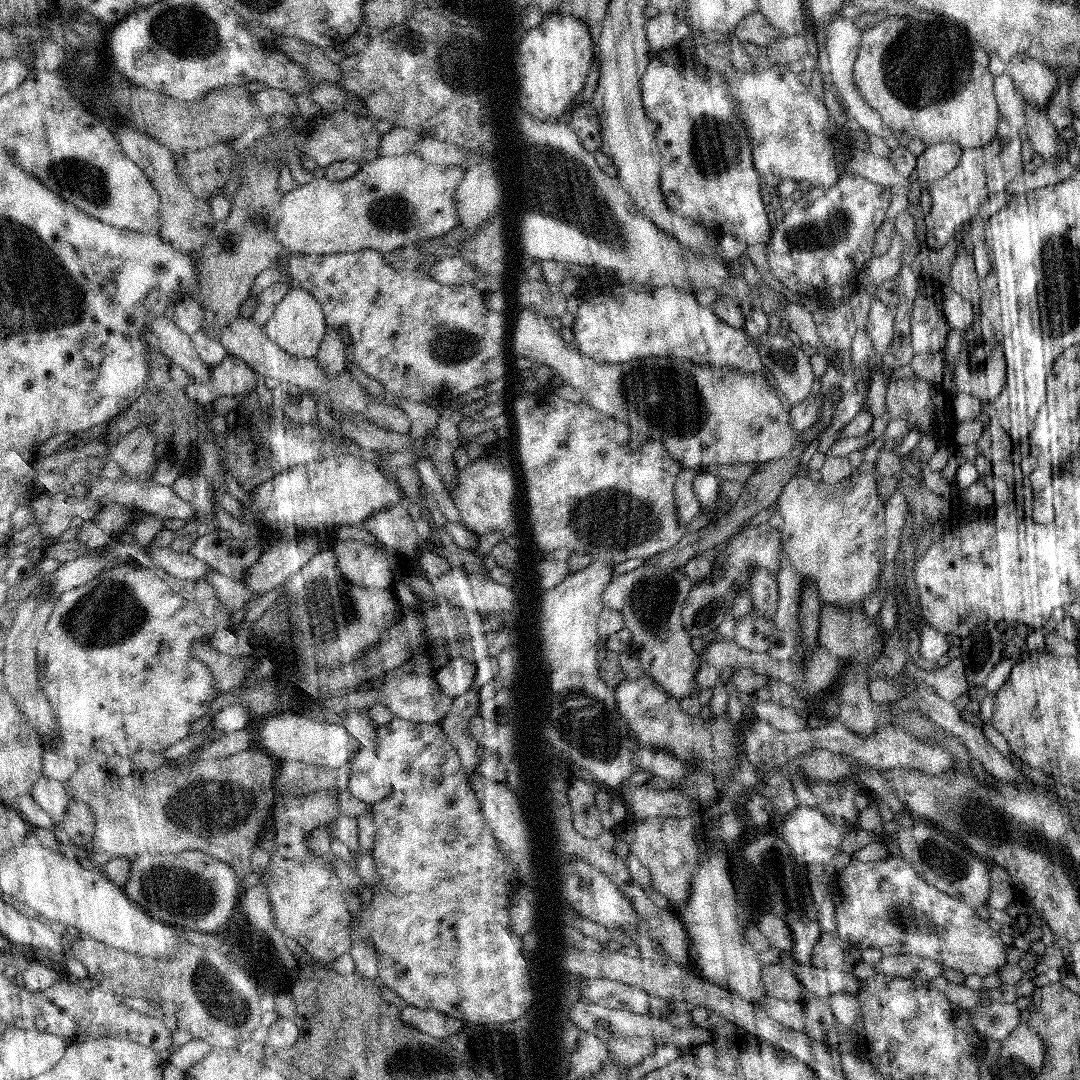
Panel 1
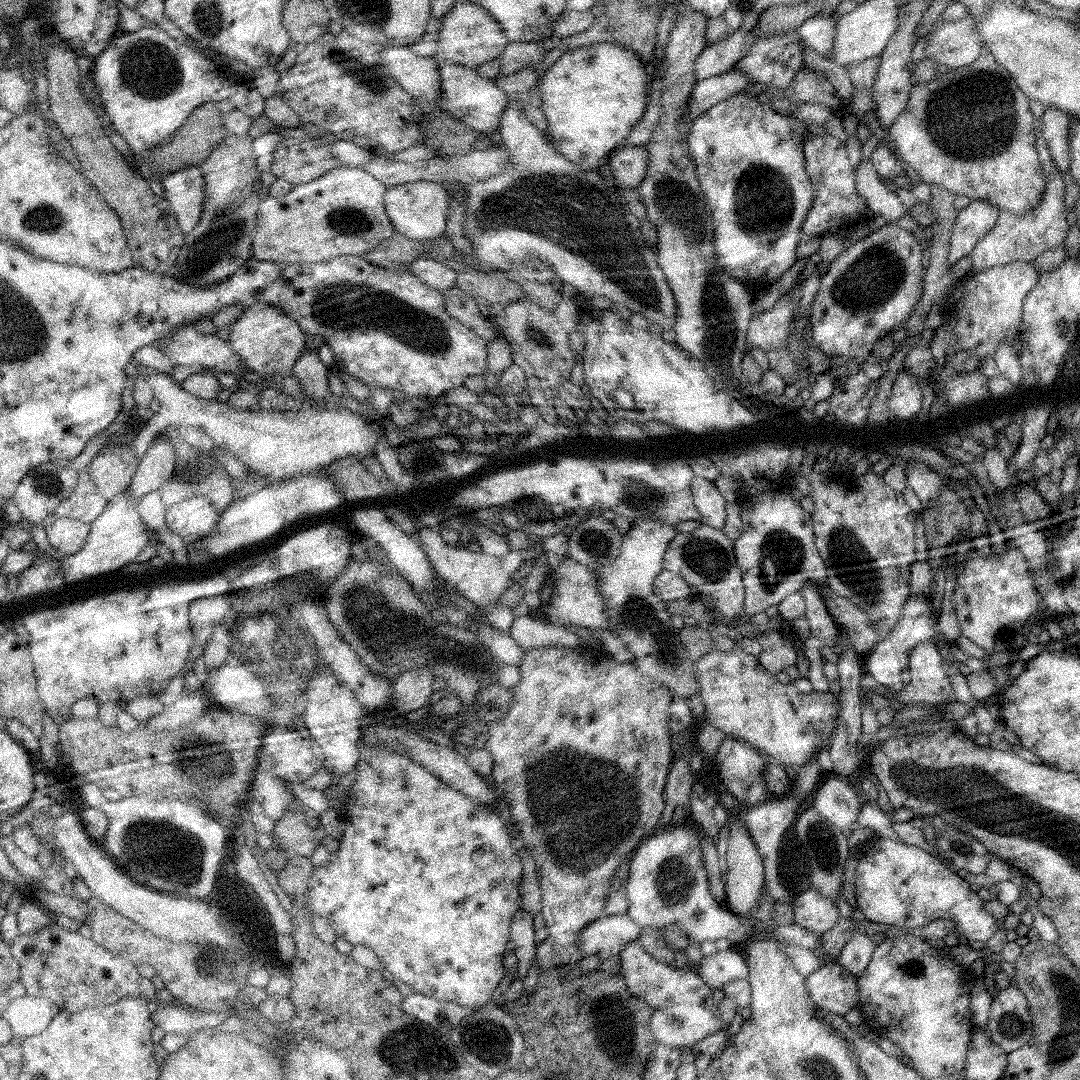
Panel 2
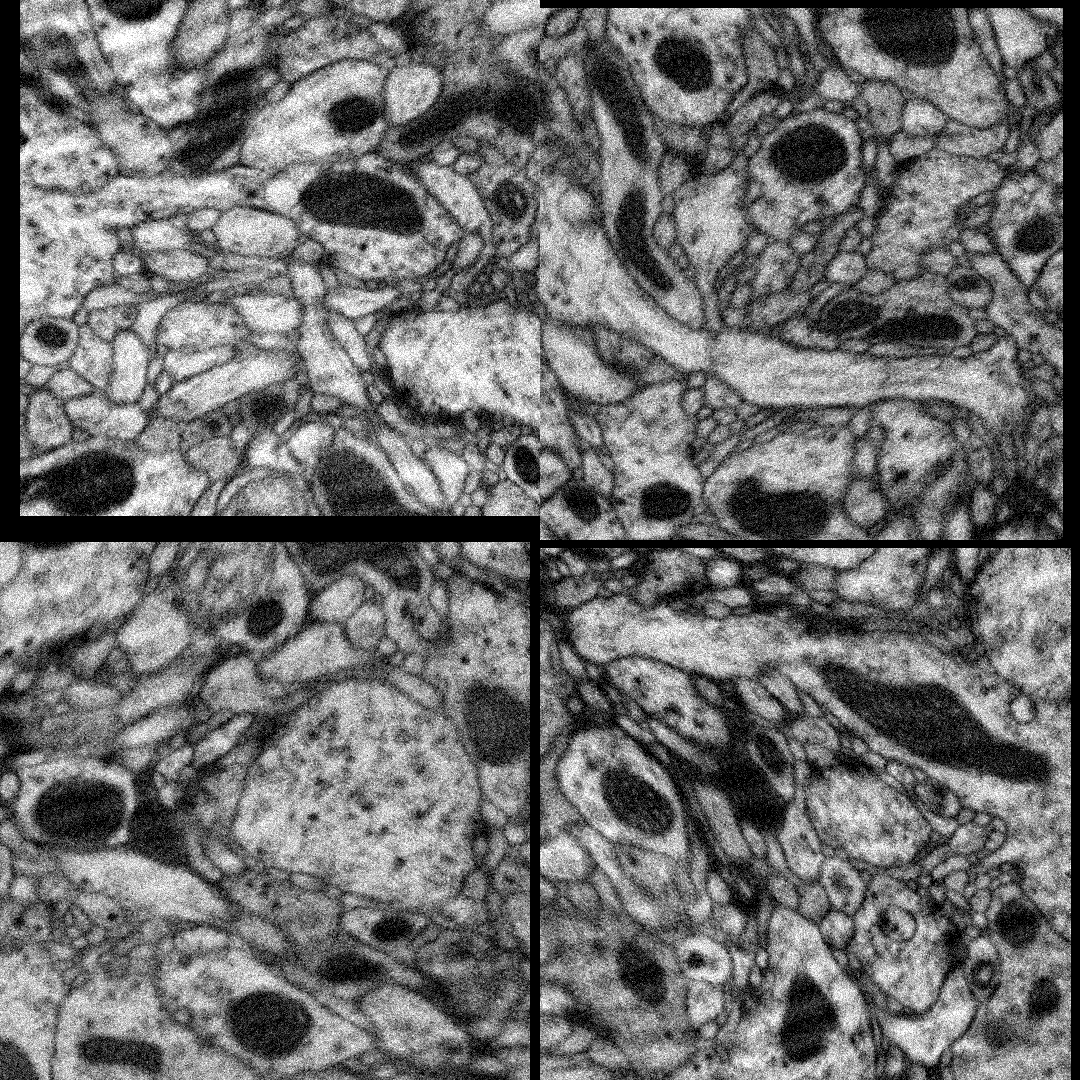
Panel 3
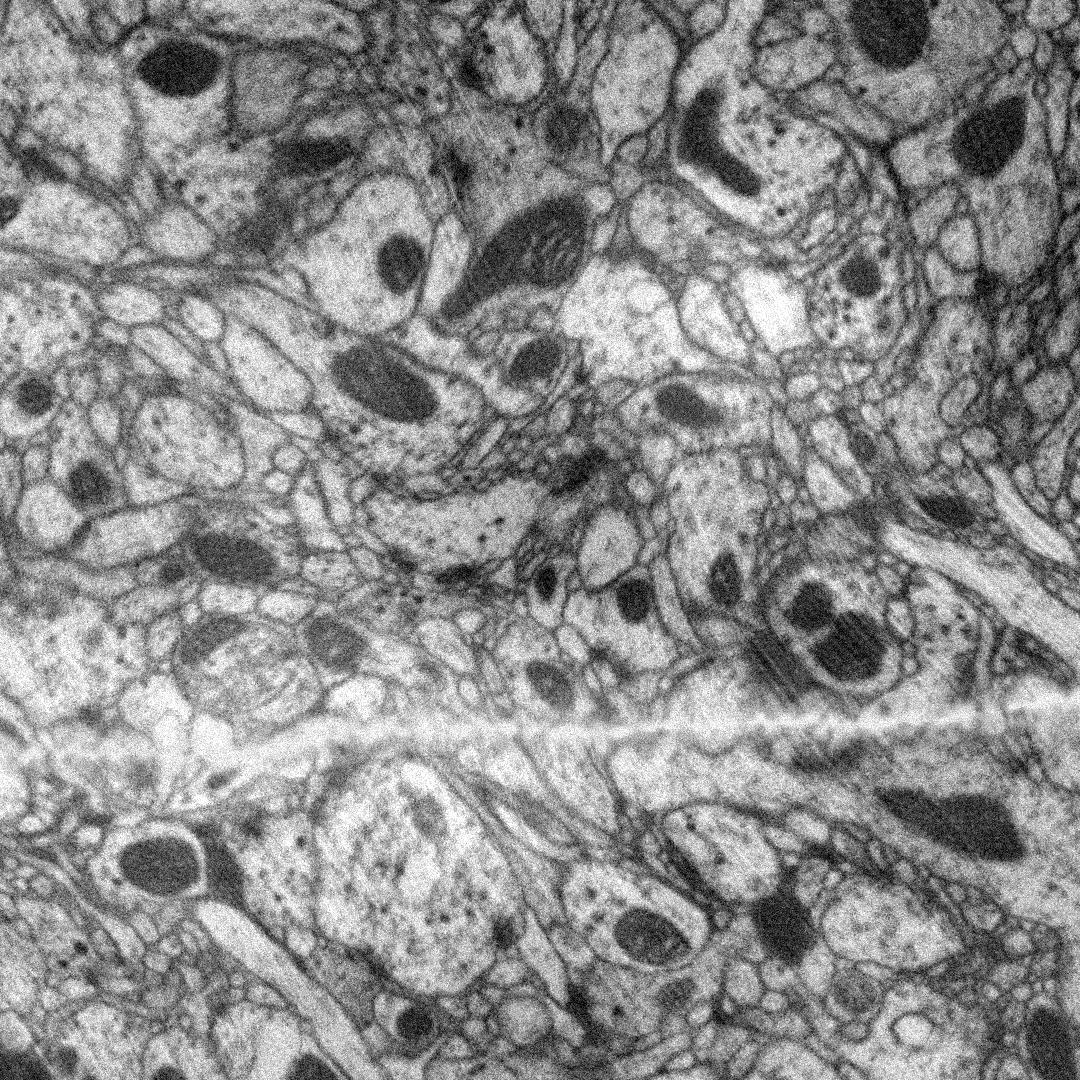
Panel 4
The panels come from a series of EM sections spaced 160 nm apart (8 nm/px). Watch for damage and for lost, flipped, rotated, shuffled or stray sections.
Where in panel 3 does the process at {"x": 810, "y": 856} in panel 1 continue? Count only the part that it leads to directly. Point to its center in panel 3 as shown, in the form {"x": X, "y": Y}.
{"x": 756, "y": 699}

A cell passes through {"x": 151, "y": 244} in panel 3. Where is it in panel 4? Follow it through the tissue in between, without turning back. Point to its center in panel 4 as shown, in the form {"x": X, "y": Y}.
{"x": 129, "y": 304}

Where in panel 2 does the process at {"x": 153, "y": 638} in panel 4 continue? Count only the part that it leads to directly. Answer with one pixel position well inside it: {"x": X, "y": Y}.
{"x": 206, "y": 615}

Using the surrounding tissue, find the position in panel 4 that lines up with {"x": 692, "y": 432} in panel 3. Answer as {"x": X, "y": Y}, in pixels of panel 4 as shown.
{"x": 758, "y": 503}

